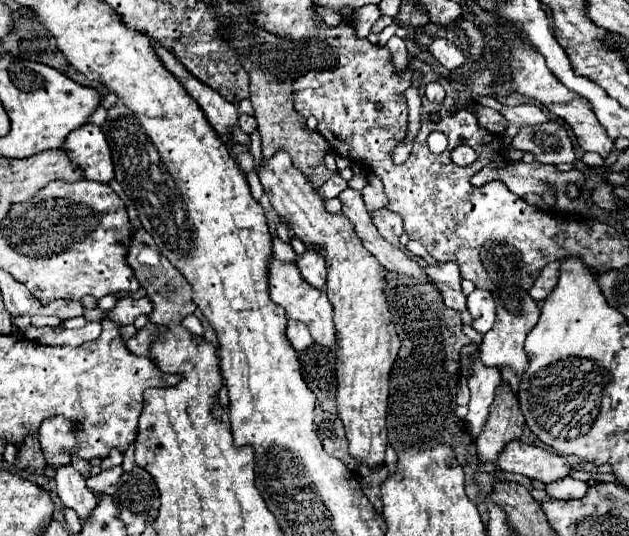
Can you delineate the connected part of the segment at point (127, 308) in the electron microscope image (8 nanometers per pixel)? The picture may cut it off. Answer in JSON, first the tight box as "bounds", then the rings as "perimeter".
{"bounds":[104,297,152,325],"perimeter":[[[124,297],[116,303],[116,307],[108,313],[104,313],[104,317],[110,317],[112,321],[120,323],[120,325],[128,325],[128,323],[134,323],[134,319],[138,315],[148,315],[152,311],[152,301],[148,297],[144,299],[130,299],[130,297]]]}

